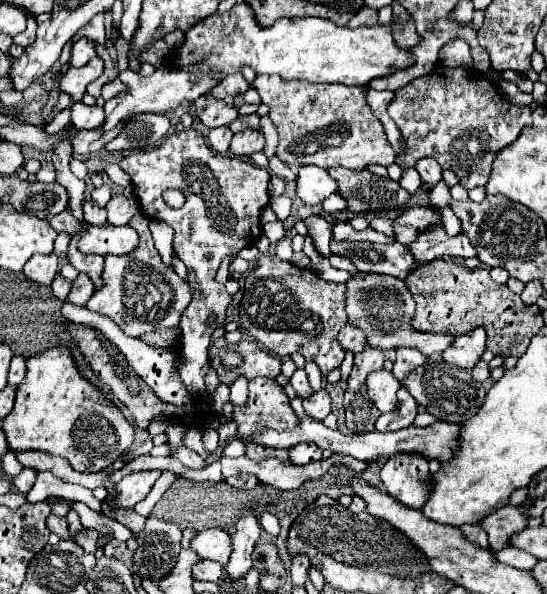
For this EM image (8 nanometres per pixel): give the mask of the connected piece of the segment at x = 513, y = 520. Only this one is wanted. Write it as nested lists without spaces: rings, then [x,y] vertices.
[[[511,505],[503,507],[479,521],[479,527],[483,527],[483,531],[487,531],[489,547],[493,551],[507,547],[509,537],[513,533],[525,529],[525,525],[527,525],[527,513],[521,513],[517,507],[511,507]]]

